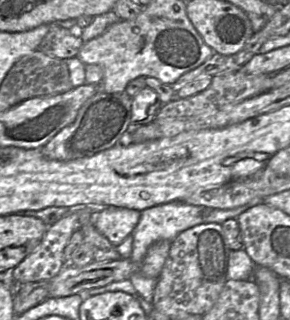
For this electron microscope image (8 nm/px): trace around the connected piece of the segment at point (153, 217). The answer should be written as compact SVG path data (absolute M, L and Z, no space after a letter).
M253 199L249 203L233 209L213 209L211 213L205 213L204 206L190 205L181 201L156 205L141 211L140 219L133 231L133 249L130 260L135 264L141 264L148 248L159 240L172 242L182 231L204 223L222 224L227 219L237 218L240 214L254 207L264 200Z

